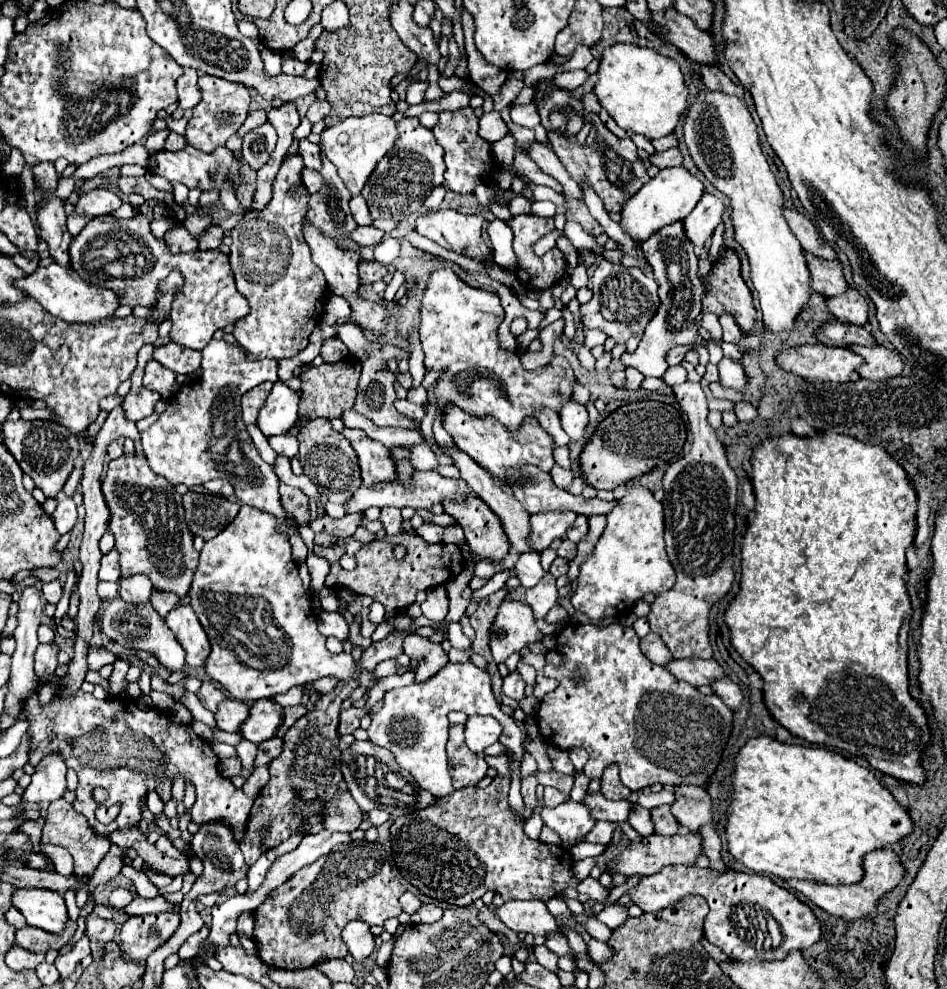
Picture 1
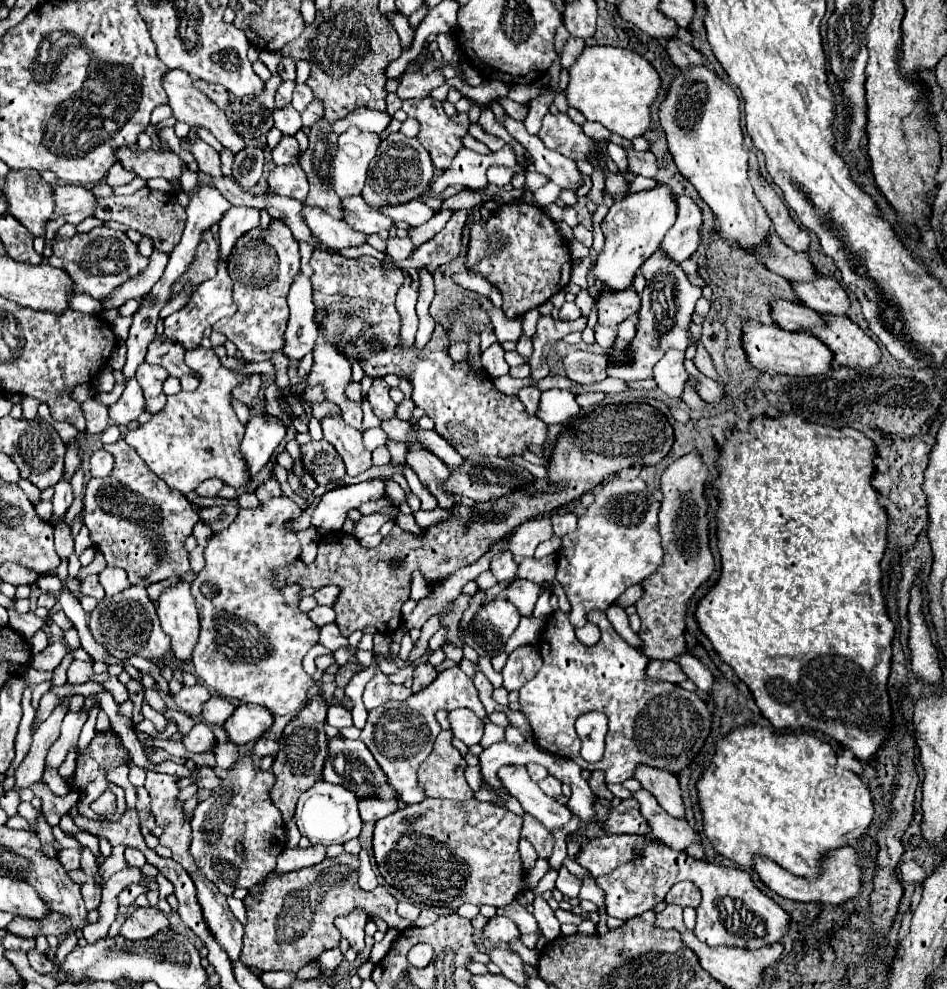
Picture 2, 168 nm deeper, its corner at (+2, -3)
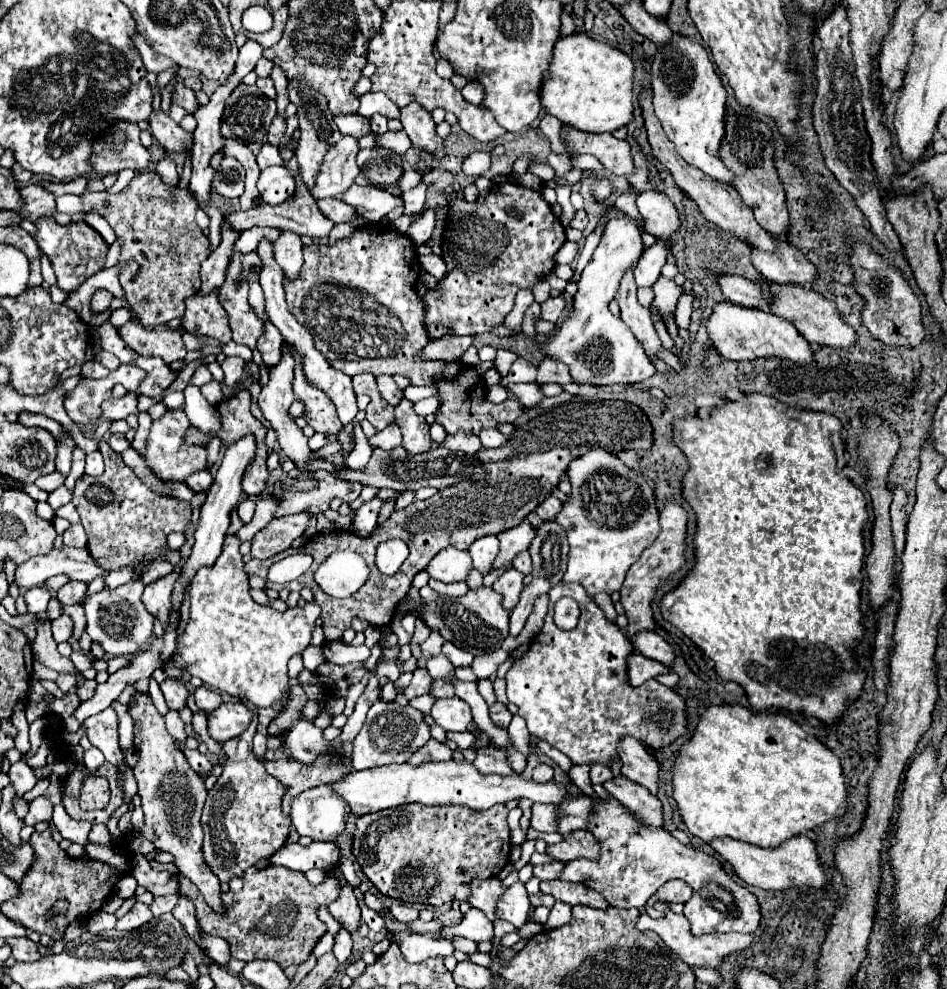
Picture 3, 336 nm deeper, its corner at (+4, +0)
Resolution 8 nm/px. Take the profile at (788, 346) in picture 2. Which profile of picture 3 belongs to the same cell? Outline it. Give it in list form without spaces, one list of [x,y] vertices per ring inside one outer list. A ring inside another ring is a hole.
[[[724,302],[714,306],[710,320],[706,322],[710,340],[714,342],[720,356],[726,360],[756,360],[756,358],[784,358],[790,362],[812,362],[814,354],[804,336],[784,318],[778,318],[770,312],[736,306]]]

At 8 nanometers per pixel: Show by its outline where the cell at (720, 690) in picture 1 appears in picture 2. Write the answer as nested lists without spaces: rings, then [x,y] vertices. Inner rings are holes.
[[[682,653],[682,657],[674,657],[674,661],[680,665],[680,669],[686,673],[686,677],[698,687],[700,693],[708,693],[712,689],[712,675],[710,671],[698,661],[694,659],[690,653]]]

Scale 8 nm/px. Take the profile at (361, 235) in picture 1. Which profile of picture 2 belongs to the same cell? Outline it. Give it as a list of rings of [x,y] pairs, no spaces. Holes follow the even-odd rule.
[[[302,207],[302,219],[306,221],[310,233],[322,241],[322,245],[332,247],[332,249],[344,249],[352,245],[364,245],[366,235],[350,229],[346,221],[338,221],[336,217],[330,217],[328,213],[322,213],[322,209],[310,209]]]

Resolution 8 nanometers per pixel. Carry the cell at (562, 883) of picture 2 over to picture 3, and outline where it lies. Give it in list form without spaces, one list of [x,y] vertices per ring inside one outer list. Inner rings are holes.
[[[554,862],[554,864],[538,864],[534,866],[534,876],[540,880],[558,880],[560,874],[564,870],[562,862]]]

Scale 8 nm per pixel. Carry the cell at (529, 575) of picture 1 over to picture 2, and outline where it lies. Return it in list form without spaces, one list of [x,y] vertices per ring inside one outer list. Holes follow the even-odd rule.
[[[500,551],[490,559],[490,571],[498,581],[512,581],[516,579],[518,565],[514,563],[510,551]]]

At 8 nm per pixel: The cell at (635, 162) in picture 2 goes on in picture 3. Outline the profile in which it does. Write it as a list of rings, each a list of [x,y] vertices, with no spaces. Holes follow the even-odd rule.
[[[566,128],[562,138],[568,146],[568,154],[592,154],[596,156],[606,170],[622,176],[630,176],[634,172],[632,150],[626,140],[618,140],[612,134],[592,134],[582,130]]]

